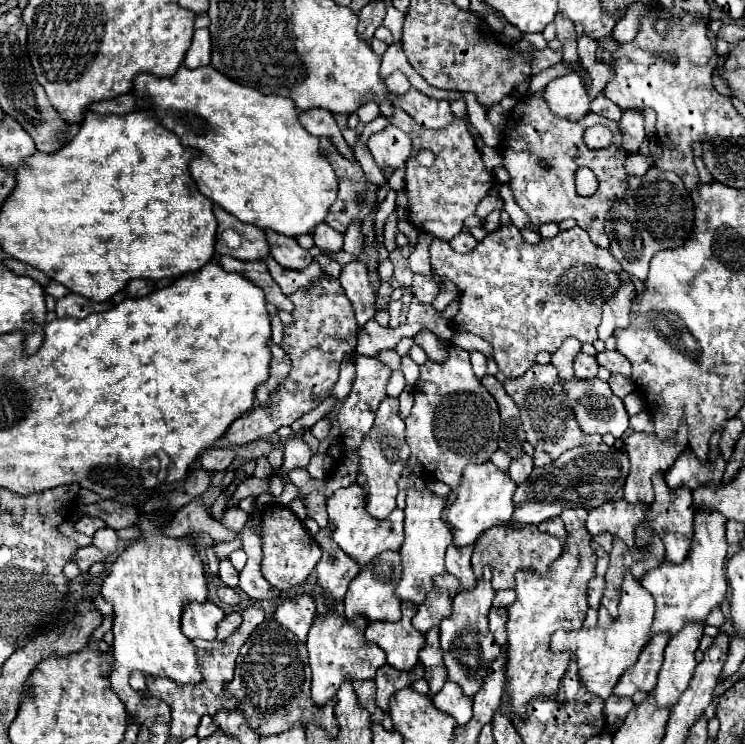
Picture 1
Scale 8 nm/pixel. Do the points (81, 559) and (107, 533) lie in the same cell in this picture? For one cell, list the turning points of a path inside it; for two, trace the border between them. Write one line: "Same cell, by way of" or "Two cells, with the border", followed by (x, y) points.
Two cells, with the border (93, 544), (96, 547), (98, 547), (98, 549), (105, 551), (105, 554), (113, 555)

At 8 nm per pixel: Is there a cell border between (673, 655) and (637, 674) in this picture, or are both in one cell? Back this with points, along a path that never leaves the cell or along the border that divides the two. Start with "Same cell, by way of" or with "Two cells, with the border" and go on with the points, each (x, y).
Two cells, with the border (651, 694), (651, 692), (654, 690), (654, 687), (656, 687), (658, 673), (660, 672), (663, 663), (664, 649), (668, 644), (669, 638)

